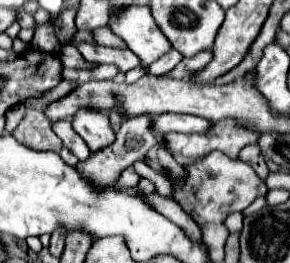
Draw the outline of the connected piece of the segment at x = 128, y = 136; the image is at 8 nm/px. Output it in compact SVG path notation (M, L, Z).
M134 116L134 118L128 118L118 130L116 130L116 140L102 148L100 152L92 152L88 160L84 162L78 162L76 164L76 170L88 180L92 182L96 188L108 188L110 184L114 184L118 180L118 176L122 174L124 168L132 166L134 162L142 160L150 148L154 148L158 144L158 138L156 134L152 132L152 116Z

